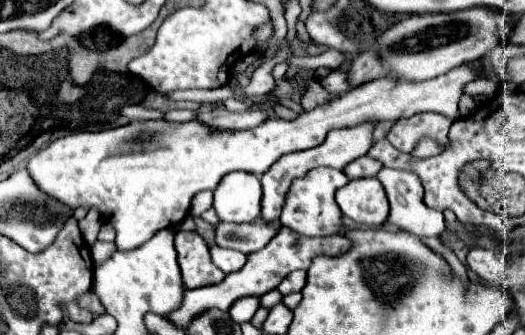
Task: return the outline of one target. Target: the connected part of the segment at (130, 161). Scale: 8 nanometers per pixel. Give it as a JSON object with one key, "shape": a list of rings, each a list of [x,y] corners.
{"shape":[[[459,66],[443,76],[425,80],[425,82],[391,82],[391,78],[379,78],[375,82],[365,82],[363,86],[339,96],[337,100],[317,106],[313,110],[307,110],[299,114],[295,120],[281,120],[281,118],[269,118],[261,126],[251,130],[239,130],[239,132],[223,132],[223,130],[207,130],[201,126],[201,122],[185,122],[185,124],[169,124],[165,120],[141,120],[131,122],[121,128],[113,130],[101,130],[98,132],[73,131],[61,137],[53,144],[40,150],[37,156],[33,156],[27,164],[27,170],[31,172],[31,178],[35,180],[37,188],[45,192],[47,196],[59,200],[61,204],[69,208],[97,208],[103,218],[113,216],[113,228],[117,232],[115,246],[121,252],[135,250],[143,242],[147,242],[157,230],[161,228],[175,228],[183,222],[185,212],[189,212],[191,198],[201,190],[215,190],[219,180],[235,170],[247,170],[253,174],[263,174],[275,164],[283,154],[307,150],[323,144],[327,134],[331,130],[341,130],[349,126],[357,126],[363,122],[397,122],[399,118],[409,118],[421,112],[437,112],[451,120],[457,120],[459,108],[459,96],[463,84],[475,80],[479,76],[477,70],[469,66]]]}

